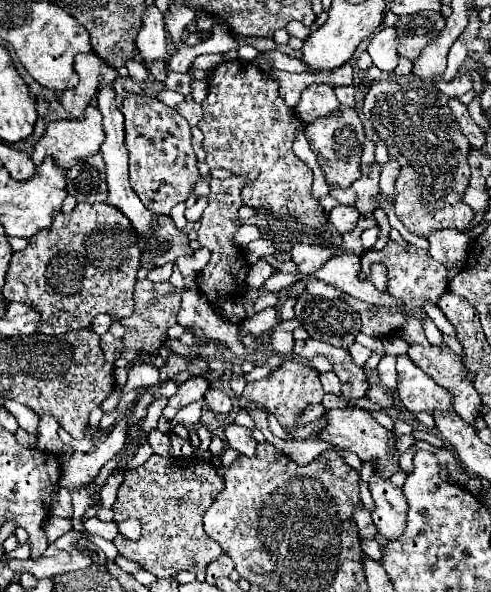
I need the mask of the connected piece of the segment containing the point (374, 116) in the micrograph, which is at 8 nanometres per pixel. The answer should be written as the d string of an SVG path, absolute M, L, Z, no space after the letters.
M391 77L381 79L371 85L369 93L365 95L363 103L363 115L375 129L377 137L385 143L389 157L399 163L399 177L395 181L395 213L399 221L415 235L427 237L437 227L451 227L457 231L467 231L469 223L475 217L475 211L463 203L463 193L469 185L471 171L469 171L469 141L461 133L453 113L449 111L449 95L441 93L437 89L437 83L441 79L421 79L421 77Z

